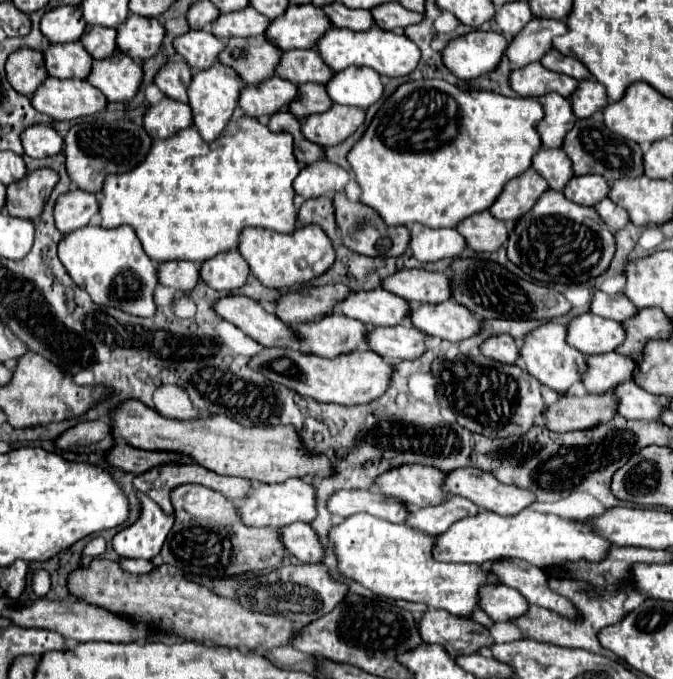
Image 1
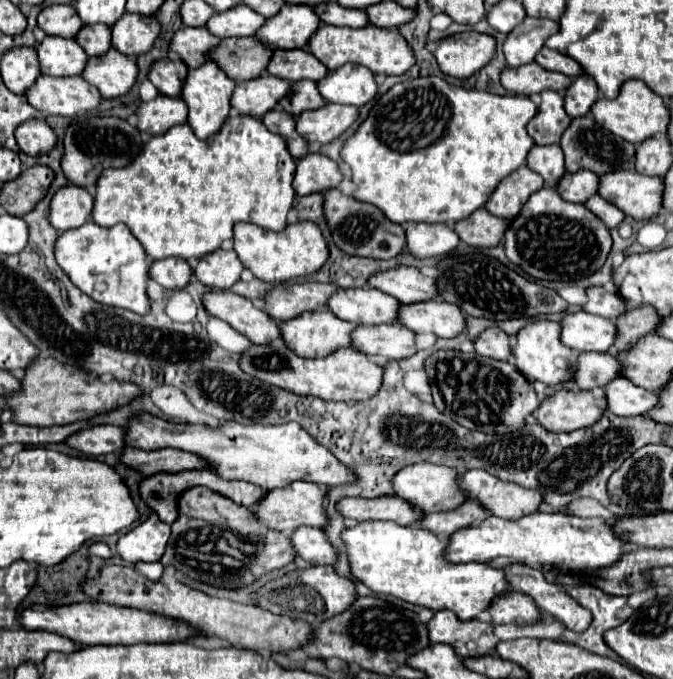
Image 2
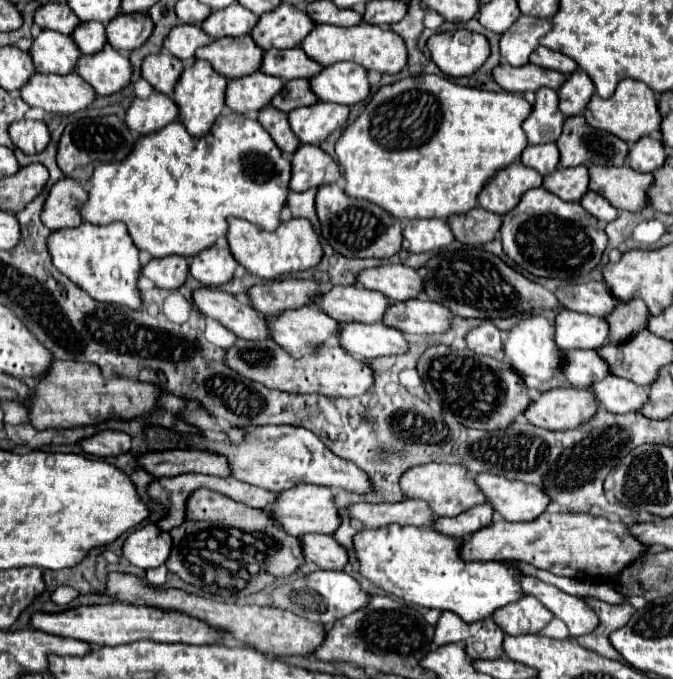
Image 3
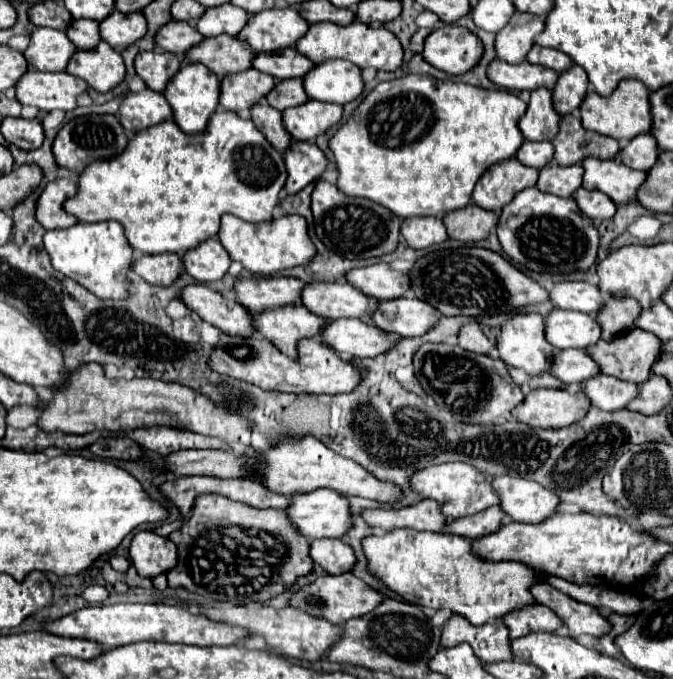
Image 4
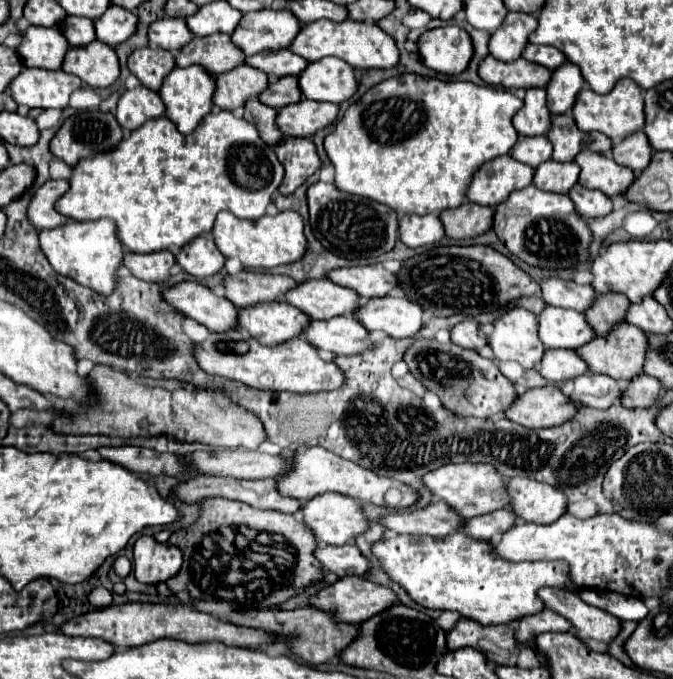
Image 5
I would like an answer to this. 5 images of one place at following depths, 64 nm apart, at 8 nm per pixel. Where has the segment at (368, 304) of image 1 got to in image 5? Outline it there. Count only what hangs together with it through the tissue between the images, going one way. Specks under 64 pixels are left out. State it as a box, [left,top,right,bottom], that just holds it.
[286,278,360,320]

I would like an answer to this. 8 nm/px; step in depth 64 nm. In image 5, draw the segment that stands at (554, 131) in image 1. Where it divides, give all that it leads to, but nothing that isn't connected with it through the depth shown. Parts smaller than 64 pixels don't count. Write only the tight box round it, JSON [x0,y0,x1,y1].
[512,88,552,136]

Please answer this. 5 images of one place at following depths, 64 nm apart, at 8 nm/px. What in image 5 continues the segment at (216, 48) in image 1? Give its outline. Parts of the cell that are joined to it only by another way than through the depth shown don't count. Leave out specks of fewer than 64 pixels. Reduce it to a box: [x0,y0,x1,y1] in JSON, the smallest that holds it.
[148,18,194,54]

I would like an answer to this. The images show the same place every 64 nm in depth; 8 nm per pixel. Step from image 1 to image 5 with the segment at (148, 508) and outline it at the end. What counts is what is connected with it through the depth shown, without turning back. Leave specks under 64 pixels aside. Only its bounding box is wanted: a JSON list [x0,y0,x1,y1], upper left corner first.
[134,536,182,582]

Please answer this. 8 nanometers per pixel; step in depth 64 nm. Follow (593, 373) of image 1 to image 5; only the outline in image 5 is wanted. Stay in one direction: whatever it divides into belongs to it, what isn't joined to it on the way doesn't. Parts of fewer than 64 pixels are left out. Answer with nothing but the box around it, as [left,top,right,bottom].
[540,350,590,382]

